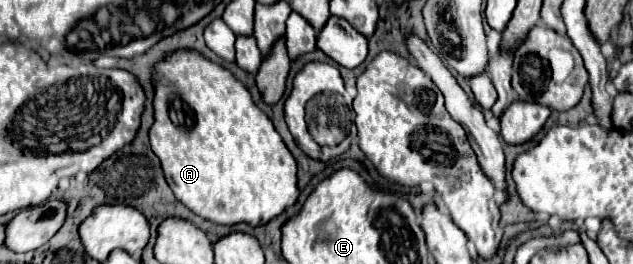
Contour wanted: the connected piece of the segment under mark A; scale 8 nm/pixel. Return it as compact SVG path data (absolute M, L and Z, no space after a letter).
M185 50L185 52L175 52L171 54L169 58L165 58L163 62L159 62L155 66L155 76L153 76L153 82L155 82L155 122L149 130L149 140L151 140L151 150L157 154L157 158L161 160L161 168L165 172L165 178L175 194L175 198L185 204L191 212L195 212L197 216L209 220L209 222L215 222L215 224L221 224L221 226L235 226L235 224L249 224L249 226L259 226L259 224L267 224L271 222L273 218L281 216L287 208L295 206L297 198L299 198L299 188L297 188L297 162L295 158L291 156L291 152L287 150L285 142L281 140L281 136L277 134L277 130L273 128L273 122L253 104L251 100L251 94L247 92L247 88L225 68L209 62L207 58L203 58L199 52L191 52L191 50Z

